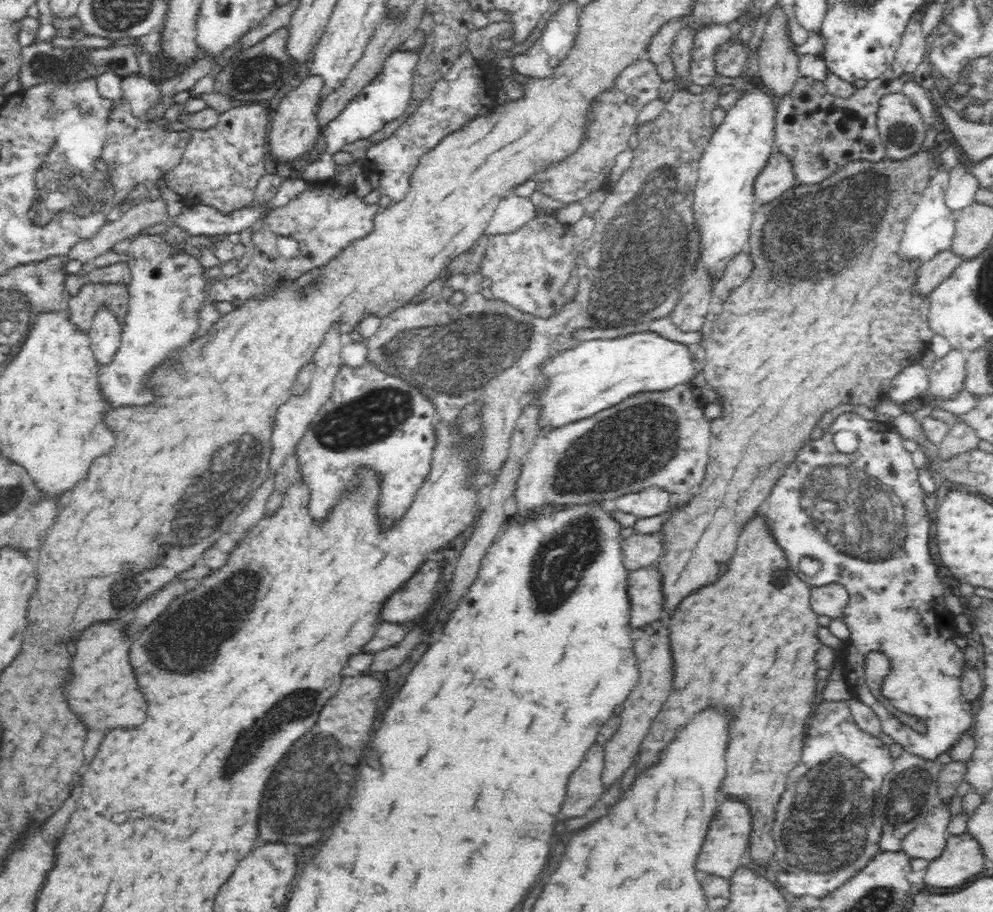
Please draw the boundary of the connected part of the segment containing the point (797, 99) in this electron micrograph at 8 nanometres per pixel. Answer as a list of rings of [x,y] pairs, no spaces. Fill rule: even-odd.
[[[924,12],[916,13],[902,37],[895,60],[879,77],[867,80],[866,86],[850,93],[850,96],[837,97],[827,91],[821,79],[799,76],[789,93],[778,98],[776,149],[792,159],[797,185],[824,180],[848,163],[860,160],[878,162],[888,158],[888,151],[877,131],[876,113],[880,97],[886,93],[901,92],[903,84],[914,75],[912,72],[925,61],[926,36],[922,32]]]

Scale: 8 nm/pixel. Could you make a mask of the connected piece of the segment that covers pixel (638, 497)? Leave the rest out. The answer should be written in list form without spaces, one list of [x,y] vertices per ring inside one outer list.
[[[650,486],[638,492],[631,492],[614,498],[618,508],[638,518],[651,517],[664,512],[670,505],[670,493],[660,486]]]

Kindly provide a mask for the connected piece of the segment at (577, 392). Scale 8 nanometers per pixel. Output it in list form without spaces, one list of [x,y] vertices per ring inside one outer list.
[[[644,330],[620,338],[586,340],[575,348],[560,351],[542,366],[541,376],[550,377],[550,386],[540,394],[540,425],[559,427],[610,408],[633,394],[670,390],[689,383],[700,372],[695,350],[686,342]]]

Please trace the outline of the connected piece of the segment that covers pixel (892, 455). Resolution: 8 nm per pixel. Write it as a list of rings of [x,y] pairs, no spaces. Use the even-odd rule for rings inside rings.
[[[846,412],[840,414],[835,418],[830,426],[824,431],[824,434],[814,440],[810,440],[810,444],[806,444],[802,448],[802,452],[796,454],[794,462],[788,464],[784,470],[782,470],[782,476],[778,482],[774,484],[772,492],[770,492],[769,498],[763,503],[758,511],[762,511],[764,515],[768,516],[768,525],[772,526],[772,532],[778,530],[778,540],[782,540],[782,548],[786,548],[786,554],[790,556],[790,564],[794,568],[794,572],[800,572],[800,560],[802,558],[814,558],[818,560],[820,564],[826,564],[822,566],[814,576],[808,576],[806,582],[810,586],[822,586],[828,583],[840,583],[846,587],[849,594],[849,601],[846,605],[844,615],[842,617],[847,628],[850,632],[850,645],[848,645],[848,654],[846,654],[846,673],[845,681],[848,682],[848,687],[850,687],[851,692],[856,698],[860,698],[862,703],[866,702],[866,692],[862,692],[862,688],[868,690],[868,685],[864,684],[866,682],[865,677],[865,660],[866,655],[872,651],[882,651],[886,653],[886,656],[890,661],[890,672],[884,678],[881,684],[881,692],[884,698],[890,702],[890,705],[898,709],[904,714],[909,714],[910,716],[916,716],[919,720],[924,722],[926,725],[926,730],[922,733],[922,736],[918,740],[910,740],[910,746],[908,746],[908,751],[916,754],[917,756],[922,756],[927,760],[936,759],[943,752],[949,752],[952,746],[956,746],[964,736],[968,734],[972,735],[972,730],[975,725],[974,708],[972,704],[962,695],[961,684],[962,676],[964,675],[964,668],[966,668],[967,660],[964,656],[964,651],[962,648],[958,647],[958,627],[955,625],[954,612],[946,609],[946,596],[948,594],[948,586],[940,580],[938,576],[938,570],[936,570],[936,562],[932,560],[932,554],[930,554],[930,530],[932,530],[932,522],[928,518],[928,512],[925,508],[925,493],[923,492],[920,483],[918,482],[918,466],[912,461],[910,457],[911,452],[906,451],[902,447],[903,438],[894,431],[890,424],[882,421],[868,421],[862,419],[860,415],[856,412]],[[841,430],[851,431],[855,433],[858,438],[857,449],[852,453],[842,453],[836,449],[836,445],[833,443],[833,435]],[[860,533],[871,533],[870,538],[860,538]]]

